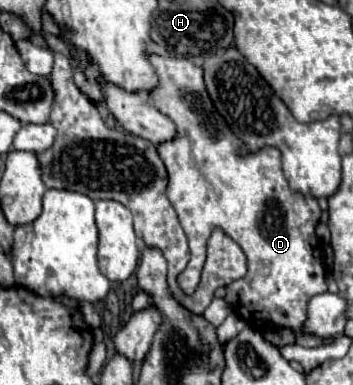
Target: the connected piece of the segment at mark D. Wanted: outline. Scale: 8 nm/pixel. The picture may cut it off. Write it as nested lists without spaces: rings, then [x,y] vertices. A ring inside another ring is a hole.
[[[156,54],[150,56],[150,62],[160,78],[160,86],[152,90],[150,102],[162,114],[172,118],[172,122],[176,122],[176,128],[180,130],[180,138],[176,138],[176,142],[164,142],[164,146],[158,146],[158,154],[168,170],[166,196],[172,202],[186,236],[190,236],[190,262],[177,278],[179,286],[186,294],[192,294],[196,290],[200,282],[197,271],[202,271],[206,262],[206,242],[210,240],[216,228],[222,228],[224,234],[230,236],[244,250],[248,258],[248,274],[226,288],[224,300],[228,304],[236,300],[248,312],[266,312],[266,320],[278,328],[288,328],[296,336],[296,344],[300,346],[314,348],[326,344],[324,338],[304,332],[308,300],[328,290],[326,272],[320,254],[320,242],[314,232],[322,214],[316,198],[302,196],[288,186],[280,166],[280,152],[276,148],[264,148],[244,158],[238,156],[236,148],[240,142],[228,130],[220,114],[216,114],[208,98],[208,92],[204,90],[200,66],[194,66],[186,58],[162,58]]]

